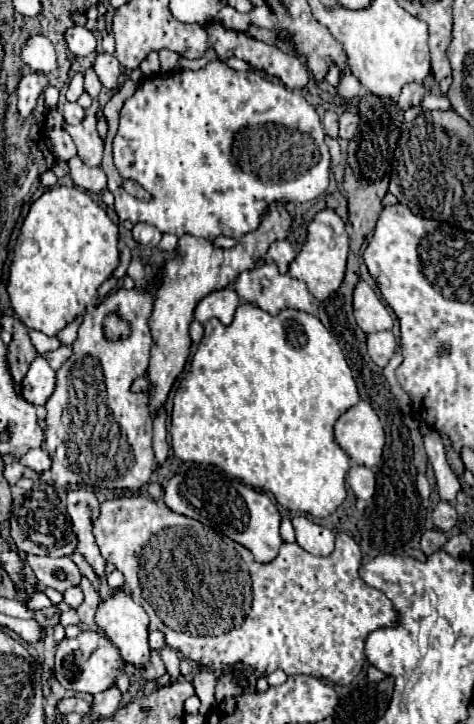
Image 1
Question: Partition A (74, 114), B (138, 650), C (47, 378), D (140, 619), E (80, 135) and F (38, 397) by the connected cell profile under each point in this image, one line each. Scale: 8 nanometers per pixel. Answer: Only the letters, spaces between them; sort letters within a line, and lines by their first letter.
A
B D
C F
E

